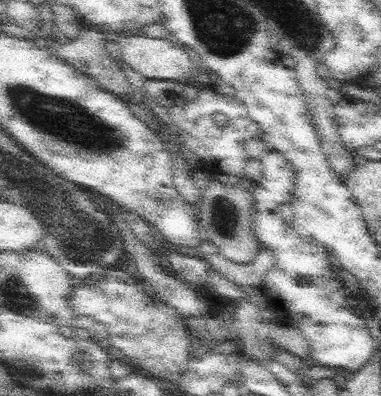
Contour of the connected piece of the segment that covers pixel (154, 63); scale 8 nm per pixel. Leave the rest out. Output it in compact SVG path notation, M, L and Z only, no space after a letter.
M119 35L115 36L115 40L121 47L123 61L146 79L177 79L187 82L188 78L194 77L194 65L185 48L171 43L167 37L149 38L149 36L137 35L127 38Z

